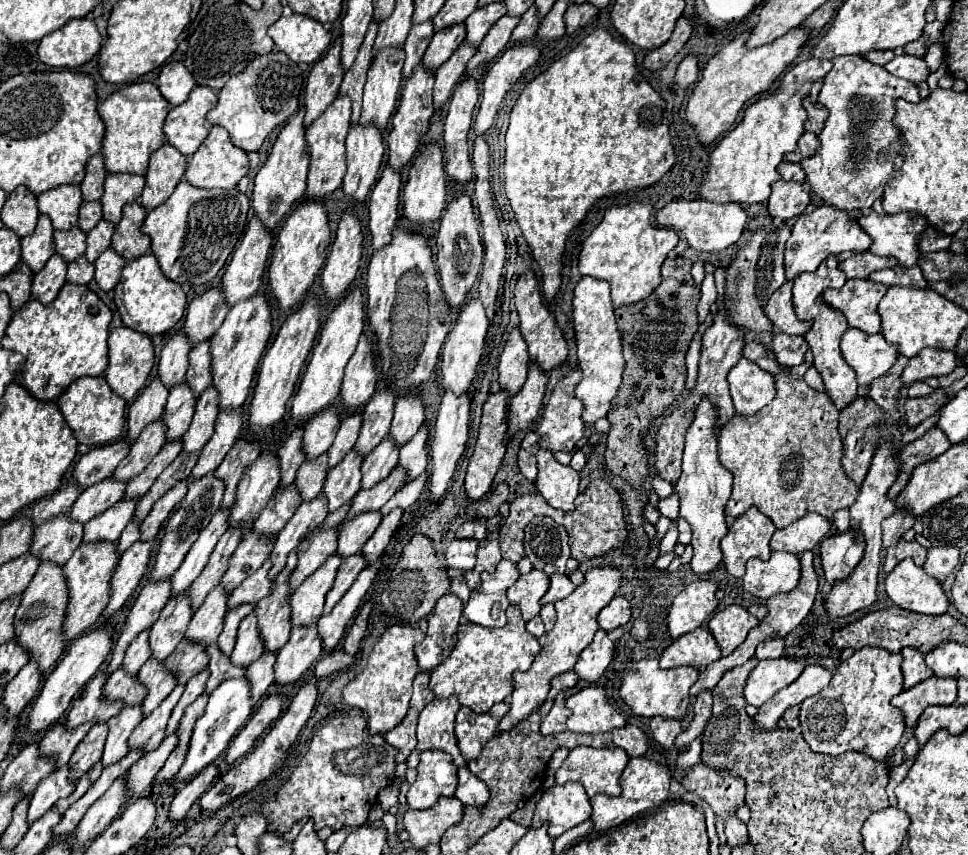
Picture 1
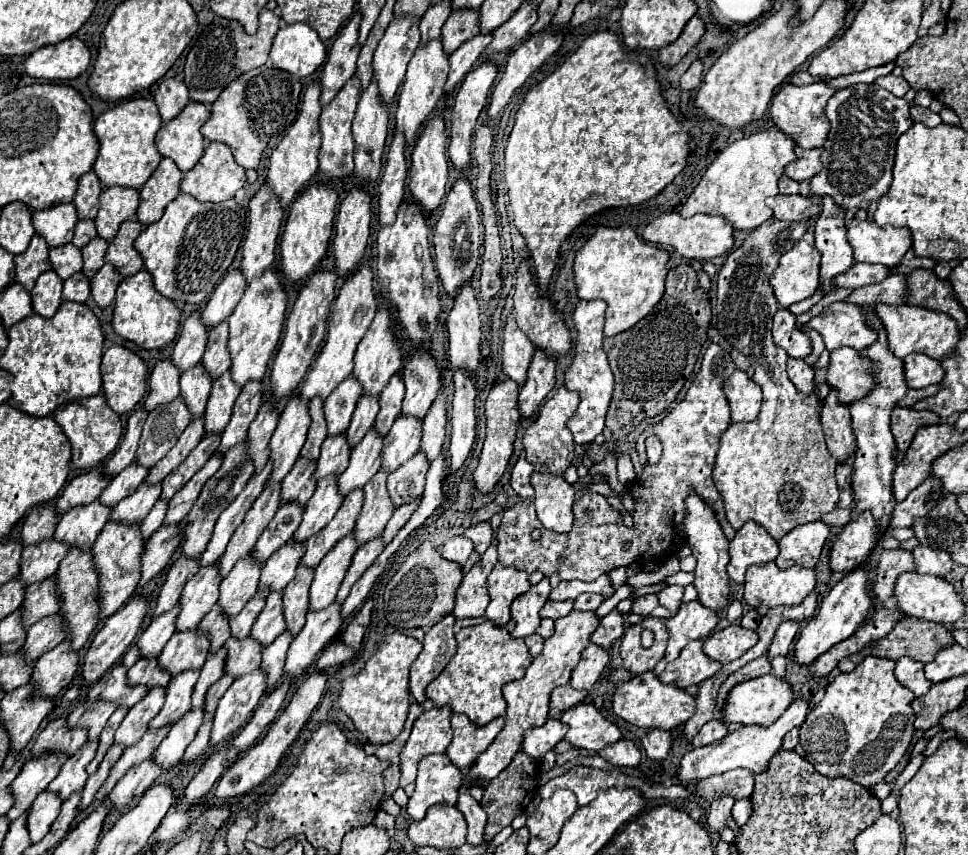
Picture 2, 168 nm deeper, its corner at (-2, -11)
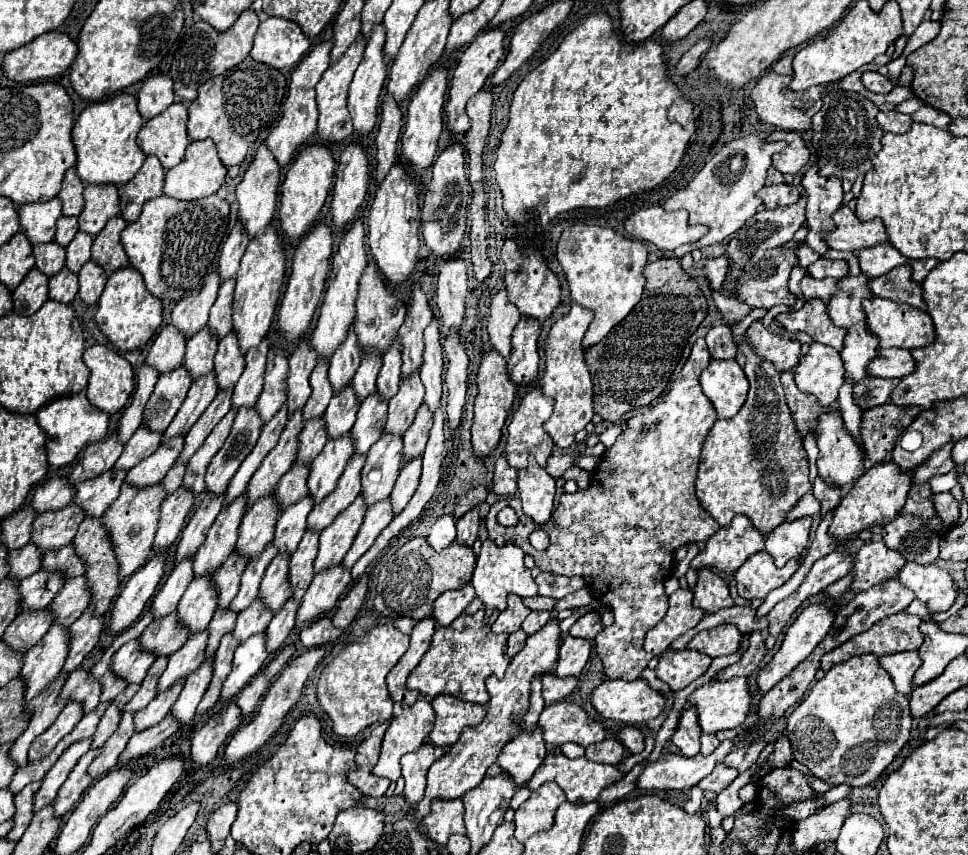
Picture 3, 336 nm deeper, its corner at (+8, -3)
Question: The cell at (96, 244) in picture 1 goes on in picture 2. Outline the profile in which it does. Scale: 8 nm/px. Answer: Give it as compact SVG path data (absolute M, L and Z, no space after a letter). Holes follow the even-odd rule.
M93 238L87 246L81 248L83 252L83 260L85 260L85 266L83 266L83 274L87 278L91 278L103 264L105 264L105 252L109 248L109 242L103 240L103 238Z

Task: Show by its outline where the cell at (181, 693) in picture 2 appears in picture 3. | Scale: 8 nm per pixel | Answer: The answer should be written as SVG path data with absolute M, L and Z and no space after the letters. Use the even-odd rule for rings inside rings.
M207 630L195 634L195 638L189 638L183 644L183 648L171 654L167 668L159 678L159 686L157 686L159 692L167 690L179 678L187 678L191 670L195 670L205 660L205 646L207 646Z

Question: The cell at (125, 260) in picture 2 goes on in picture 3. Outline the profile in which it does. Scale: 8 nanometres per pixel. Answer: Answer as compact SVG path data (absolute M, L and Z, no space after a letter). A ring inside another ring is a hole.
M121 216L111 218L105 228L95 236L93 248L91 248L91 258L107 272L111 274L113 270L129 266L129 258L123 250L123 244L119 240L121 230L127 226L127 222Z

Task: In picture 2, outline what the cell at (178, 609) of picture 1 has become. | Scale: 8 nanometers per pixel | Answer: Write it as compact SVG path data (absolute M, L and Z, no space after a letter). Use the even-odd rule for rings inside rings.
M217 564L199 570L183 588L179 606L181 612L175 618L175 630L185 632L197 628L205 614L217 604L219 598L219 572Z

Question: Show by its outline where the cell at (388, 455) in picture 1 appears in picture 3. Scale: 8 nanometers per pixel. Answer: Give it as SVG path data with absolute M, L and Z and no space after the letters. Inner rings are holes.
M419 370L407 378L407 382L399 382L399 392L389 400L389 418L385 432L405 434L405 430L413 424L415 412L423 402L423 384L419 380Z

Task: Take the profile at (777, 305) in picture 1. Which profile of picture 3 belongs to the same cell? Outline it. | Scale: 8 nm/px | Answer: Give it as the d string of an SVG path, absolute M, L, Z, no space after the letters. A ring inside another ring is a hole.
M761 320L753 322L743 338L755 350L755 354L759 354L763 360L771 362L779 374L781 374L781 370L793 370L799 364L801 344L791 338L773 336L771 332L767 332L763 328Z

